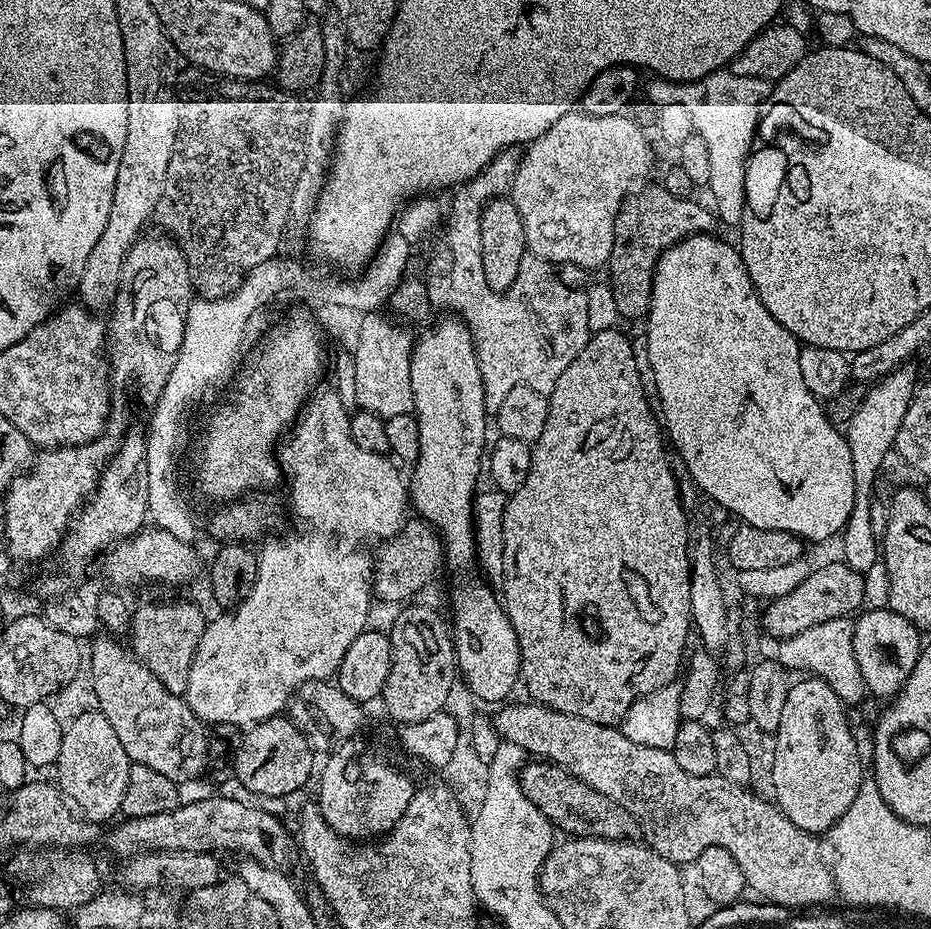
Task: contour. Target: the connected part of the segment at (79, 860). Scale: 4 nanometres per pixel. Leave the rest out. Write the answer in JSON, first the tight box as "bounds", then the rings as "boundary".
{"bounds":[8,846,101,910],"boundary":[[[24,846],[11,853],[8,868],[17,885],[24,884],[33,905],[38,908],[75,910],[90,902],[101,891],[100,872],[90,851],[73,846],[69,849],[55,846]]]}

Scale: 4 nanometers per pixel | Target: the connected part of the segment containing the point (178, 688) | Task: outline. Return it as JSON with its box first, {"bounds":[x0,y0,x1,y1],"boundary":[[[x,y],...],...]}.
{"bounds":[131,600,206,694],"boundary":[[[184,600],[173,604],[144,604],[132,613],[131,651],[170,691],[182,694],[186,682],[190,682],[190,662],[194,662],[194,650],[198,650],[205,623],[206,616],[200,613],[199,606]]]}

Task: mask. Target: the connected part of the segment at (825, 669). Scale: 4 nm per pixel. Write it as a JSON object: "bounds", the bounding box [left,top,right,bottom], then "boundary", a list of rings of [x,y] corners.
{"bounds":[758,618,868,706],"boundary":[[[843,618],[811,626],[788,639],[764,636],[758,644],[759,657],[776,661],[789,671],[802,670],[804,672],[801,673],[821,678],[830,685],[846,706],[858,704],[864,696],[866,697],[868,691],[861,671],[858,670],[857,659],[854,658],[852,625],[851,619]]]}

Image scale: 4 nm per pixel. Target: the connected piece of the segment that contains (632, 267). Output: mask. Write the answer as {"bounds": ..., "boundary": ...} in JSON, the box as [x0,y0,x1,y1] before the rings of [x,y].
{"bounds":[606,186,718,321],"boundary":[[[663,186],[643,188],[629,195],[616,216],[614,246],[606,265],[614,302],[625,321],[643,321],[647,317],[652,297],[652,279],[660,255],[687,236],[712,234],[718,228],[718,220],[711,207],[703,208],[695,204],[692,198],[674,198],[674,194],[670,194],[670,190]]]}

